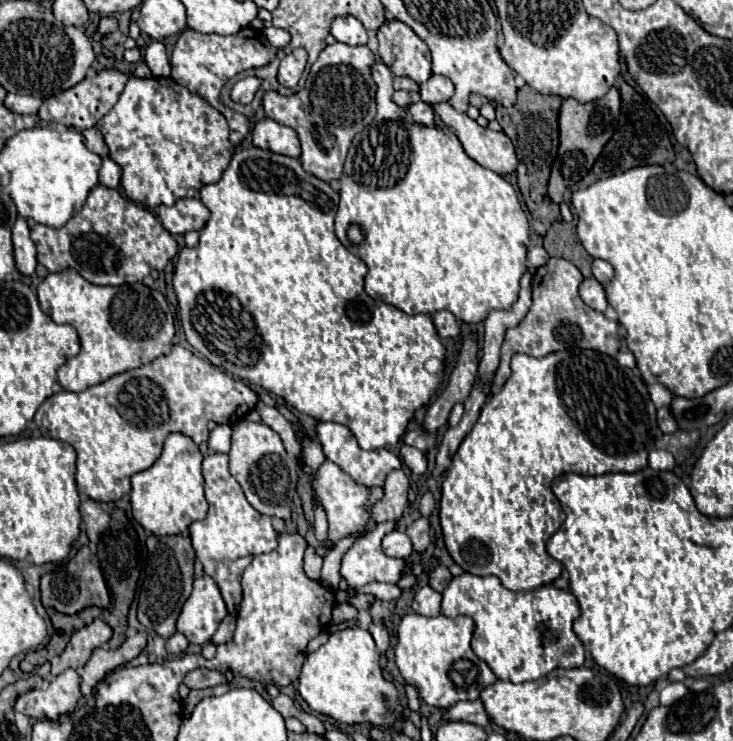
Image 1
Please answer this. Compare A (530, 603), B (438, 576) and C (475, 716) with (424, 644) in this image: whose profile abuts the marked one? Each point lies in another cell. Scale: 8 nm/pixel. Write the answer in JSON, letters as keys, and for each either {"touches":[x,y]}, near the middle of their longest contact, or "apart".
{"A":{"touches":[470,641]},"B":"apart","C":{"touches":[462,700]}}

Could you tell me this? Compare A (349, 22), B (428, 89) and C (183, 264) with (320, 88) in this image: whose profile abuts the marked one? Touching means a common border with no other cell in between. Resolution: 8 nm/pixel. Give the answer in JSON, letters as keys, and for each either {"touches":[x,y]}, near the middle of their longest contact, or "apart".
{"A":{"touches":[351,44]},"B":"apart","C":{"touches":[310,172]}}

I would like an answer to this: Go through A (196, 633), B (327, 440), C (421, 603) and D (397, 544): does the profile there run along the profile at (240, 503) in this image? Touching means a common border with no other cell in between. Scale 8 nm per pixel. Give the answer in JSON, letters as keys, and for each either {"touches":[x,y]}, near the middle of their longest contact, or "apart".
{"A":{"touches":[219,589]},"B":"apart","C":"apart","D":"apart"}

